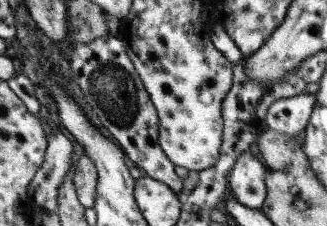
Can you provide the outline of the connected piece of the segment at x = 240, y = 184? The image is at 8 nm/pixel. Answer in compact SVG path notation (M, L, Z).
M250 151L245 152L229 174L233 195L244 206L261 210L266 204L269 168Z

